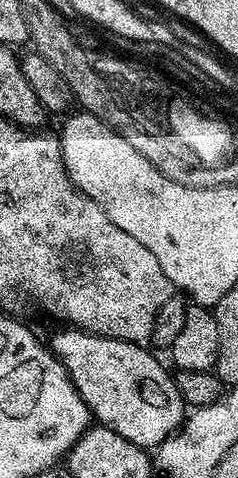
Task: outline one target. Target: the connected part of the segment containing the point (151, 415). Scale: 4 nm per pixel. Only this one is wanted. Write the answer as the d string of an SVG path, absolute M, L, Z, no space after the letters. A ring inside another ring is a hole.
M76 328L61 329L65 330L59 331L51 341L53 355L65 365L73 387L77 389L79 396L83 396L90 415L100 425L119 432L119 436L131 440L131 444L146 448L157 448L180 430L187 417L187 407L181 399L174 375L168 374L161 367L160 360L145 351L144 345L124 342L118 338L104 338L98 334L86 334L84 330Z

